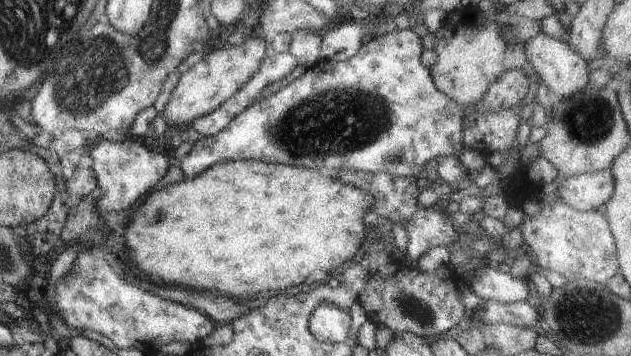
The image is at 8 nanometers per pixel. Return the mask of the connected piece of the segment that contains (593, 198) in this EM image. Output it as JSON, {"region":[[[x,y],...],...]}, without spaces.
{"region":[[[609,168],[598,172],[573,174],[557,187],[557,197],[577,211],[596,210],[613,193],[614,183]]]}

